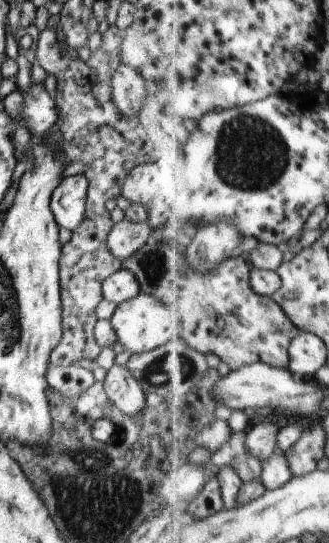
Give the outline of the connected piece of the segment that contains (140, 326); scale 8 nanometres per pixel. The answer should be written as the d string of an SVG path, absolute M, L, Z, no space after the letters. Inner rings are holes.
M142 292L117 304L109 319L116 341L122 345L124 350L139 354L164 345L168 340L180 339L183 334L183 319L180 319L180 315L172 313L168 315L166 308L154 296Z

